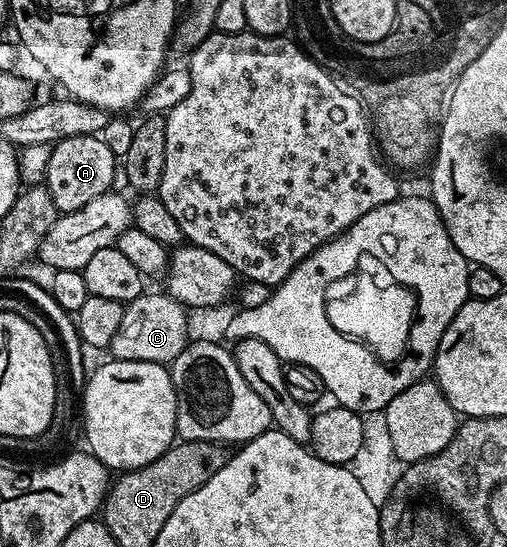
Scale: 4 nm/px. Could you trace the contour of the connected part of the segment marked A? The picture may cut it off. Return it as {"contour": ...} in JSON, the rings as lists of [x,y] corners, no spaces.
{"contour":[[[98,134],[65,137],[51,147],[45,184],[60,213],[75,211],[94,198],[108,194],[112,190],[111,182],[115,179],[115,171],[117,175],[115,151],[103,137]]]}

